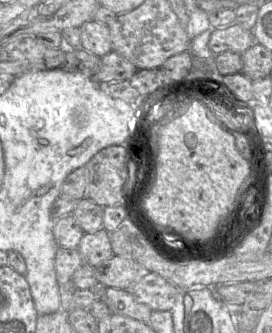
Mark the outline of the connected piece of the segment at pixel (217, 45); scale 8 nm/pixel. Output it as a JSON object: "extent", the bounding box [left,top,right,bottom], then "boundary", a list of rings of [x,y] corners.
{"extent":[209,22,255,54],"boundary":[[[237,22],[214,28],[209,38],[209,48],[214,54],[224,51],[242,54],[255,43],[253,30],[247,30]]]}

